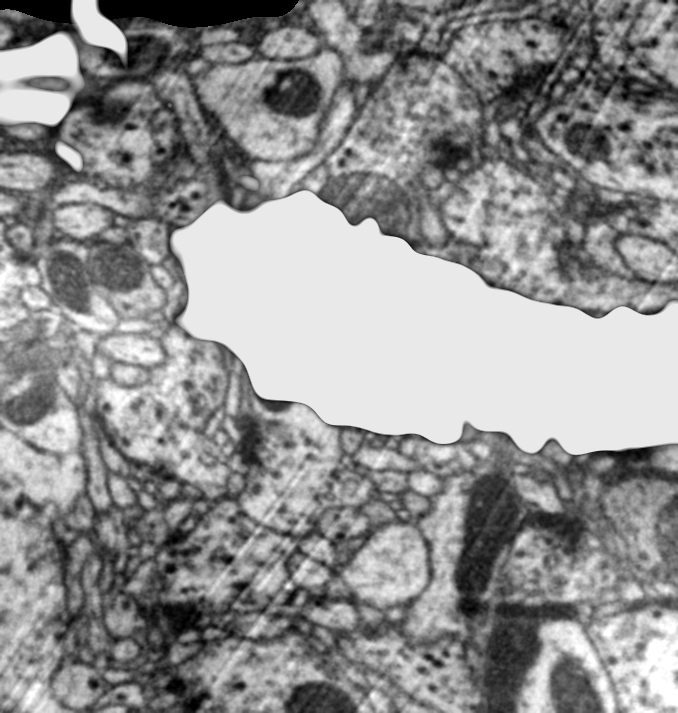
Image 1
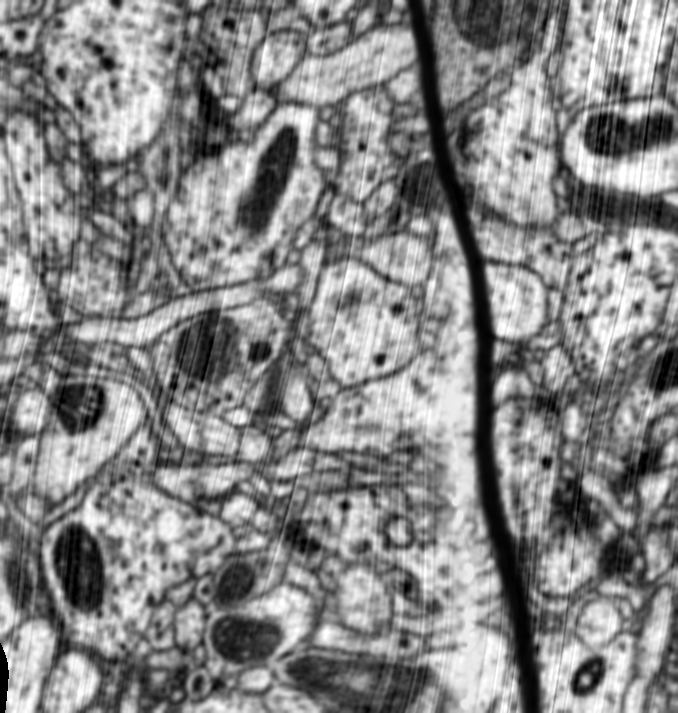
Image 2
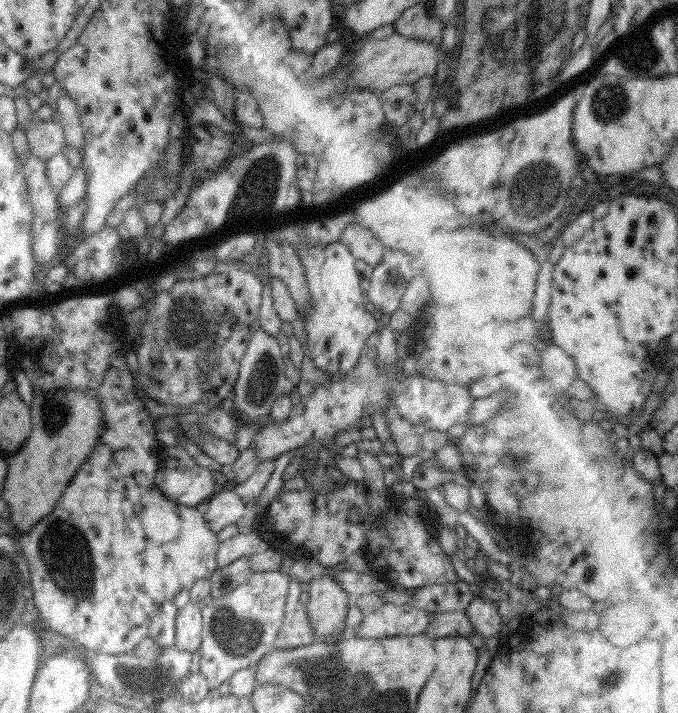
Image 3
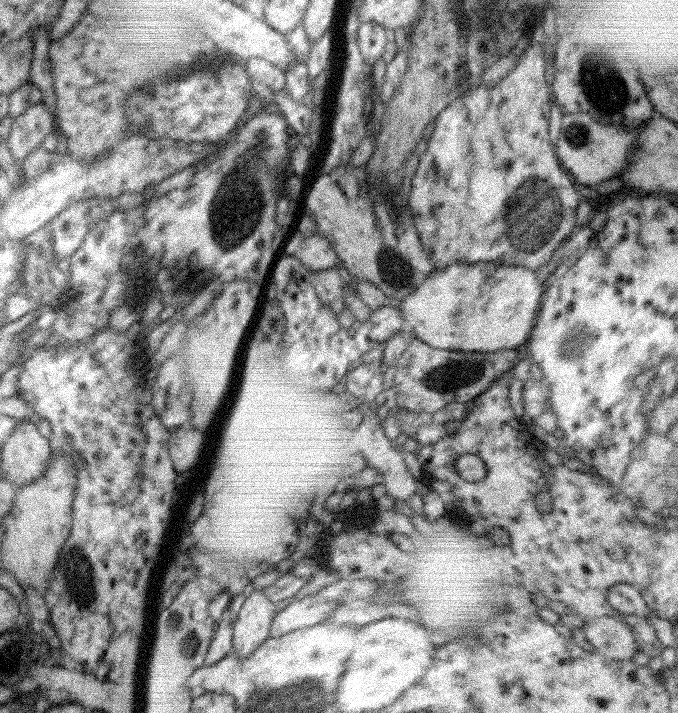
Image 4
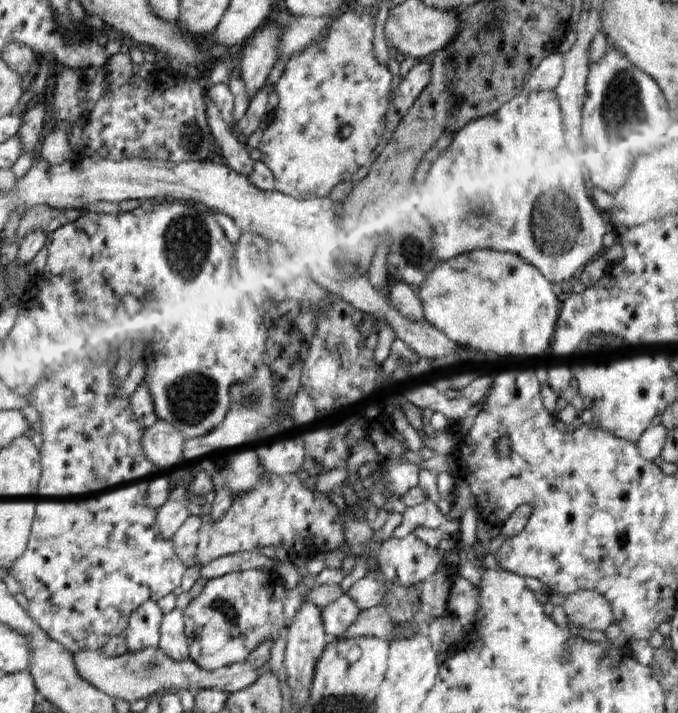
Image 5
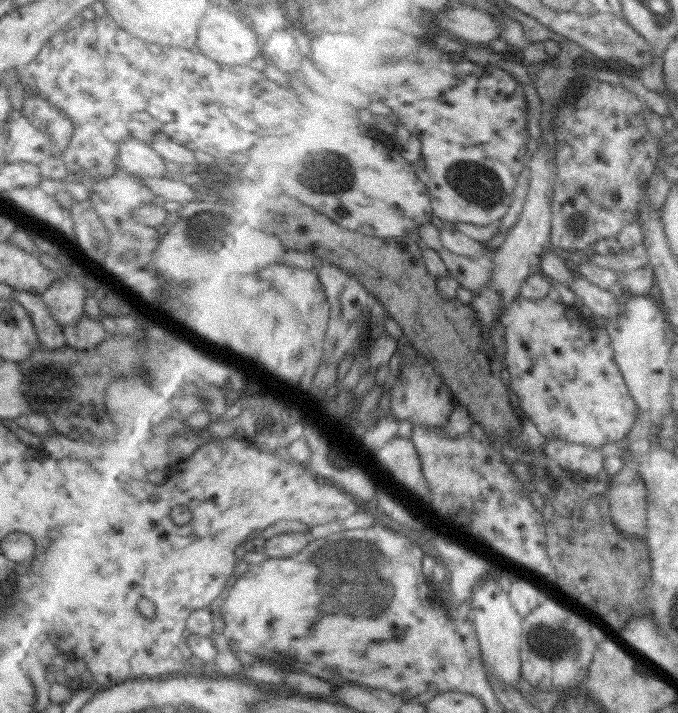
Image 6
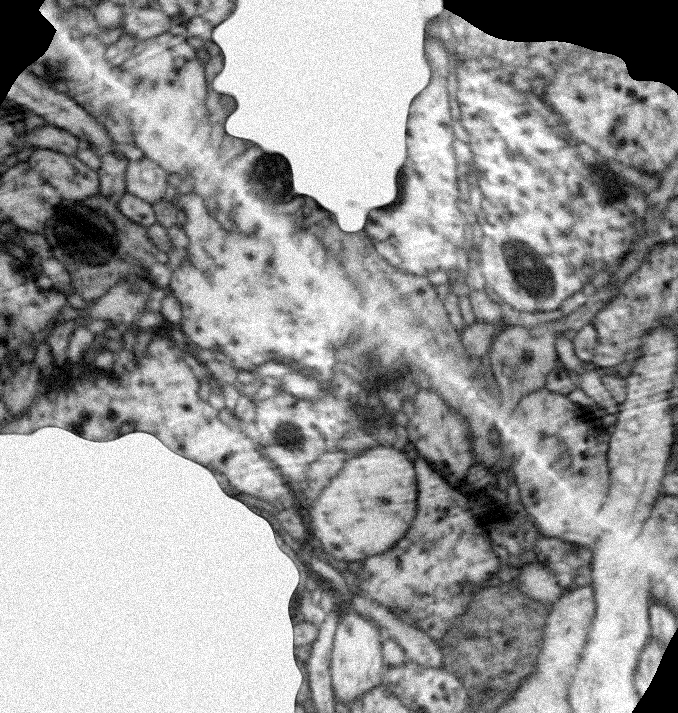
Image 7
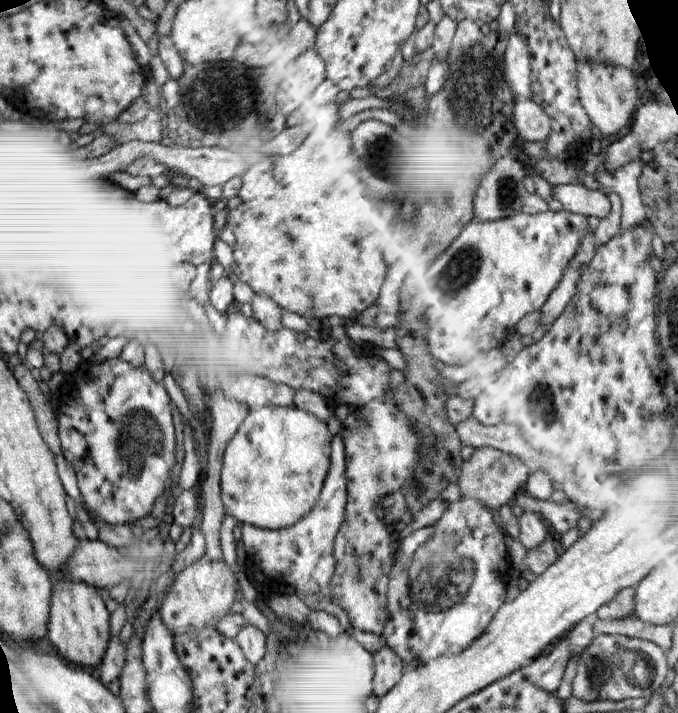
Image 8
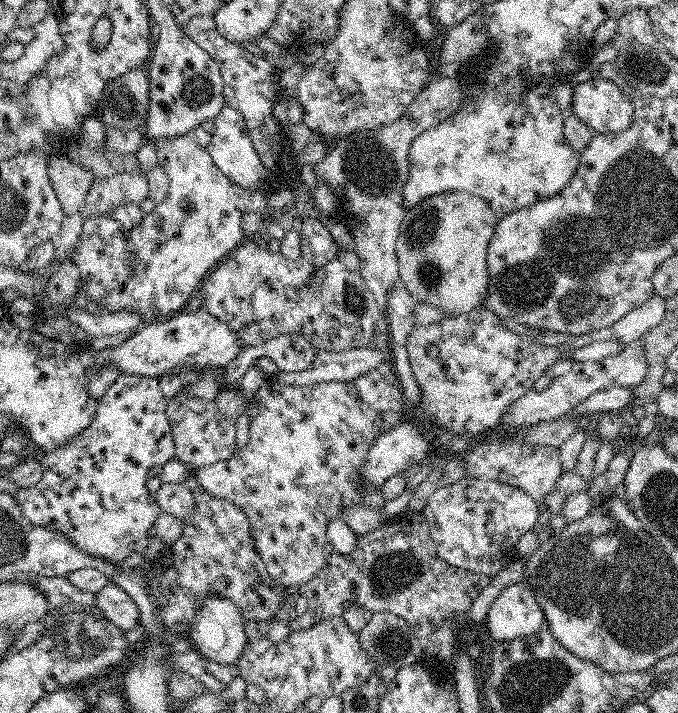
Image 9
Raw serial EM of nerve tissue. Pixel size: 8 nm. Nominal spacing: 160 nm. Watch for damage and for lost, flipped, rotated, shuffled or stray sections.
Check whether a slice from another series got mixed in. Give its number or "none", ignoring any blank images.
9

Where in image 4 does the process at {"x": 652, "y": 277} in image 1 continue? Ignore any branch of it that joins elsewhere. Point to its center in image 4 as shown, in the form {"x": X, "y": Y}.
{"x": 285, "y": 11}

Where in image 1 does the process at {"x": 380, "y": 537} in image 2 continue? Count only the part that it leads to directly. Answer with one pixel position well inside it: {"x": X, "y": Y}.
{"x": 163, "y": 426}

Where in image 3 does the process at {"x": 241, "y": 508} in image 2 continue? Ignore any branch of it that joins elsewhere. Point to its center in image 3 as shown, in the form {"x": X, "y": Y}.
{"x": 225, "y": 509}

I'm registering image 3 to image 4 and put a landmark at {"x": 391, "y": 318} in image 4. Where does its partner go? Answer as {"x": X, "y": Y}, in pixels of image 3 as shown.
{"x": 392, "y": 280}

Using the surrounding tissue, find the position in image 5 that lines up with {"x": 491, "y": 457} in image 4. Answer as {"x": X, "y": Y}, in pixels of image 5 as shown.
{"x": 528, "y": 433}

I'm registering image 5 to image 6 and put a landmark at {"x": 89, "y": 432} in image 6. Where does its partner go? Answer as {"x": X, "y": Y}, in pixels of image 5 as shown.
{"x": 436, "y": 593}

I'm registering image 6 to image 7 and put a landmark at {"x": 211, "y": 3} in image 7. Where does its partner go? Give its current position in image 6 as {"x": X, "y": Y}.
{"x": 48, "y": 128}

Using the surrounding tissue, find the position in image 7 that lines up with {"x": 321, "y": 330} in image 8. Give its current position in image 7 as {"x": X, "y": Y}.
{"x": 346, "y": 358}

